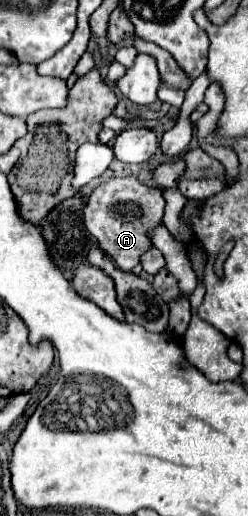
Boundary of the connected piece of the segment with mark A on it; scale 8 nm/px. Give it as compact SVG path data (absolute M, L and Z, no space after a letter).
M133 176L109 178L105 184L97 186L89 196L83 220L85 228L97 238L101 250L113 260L113 264L123 272L131 272L139 264L139 258L153 248L149 234L155 226L161 224L163 208L165 200L159 188L141 184Z

